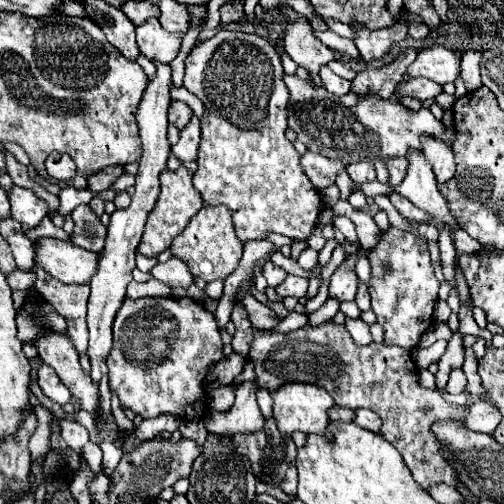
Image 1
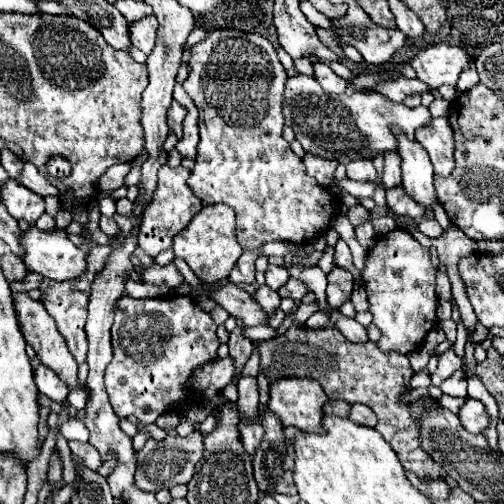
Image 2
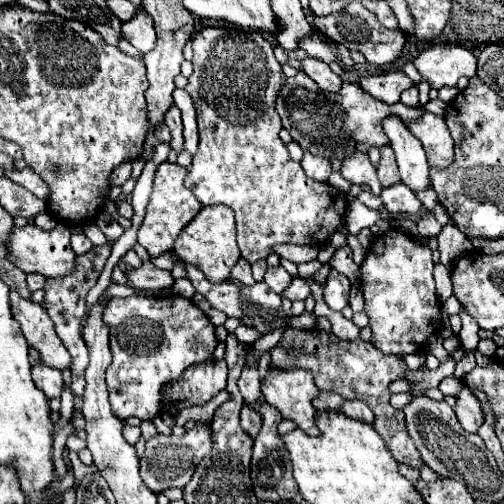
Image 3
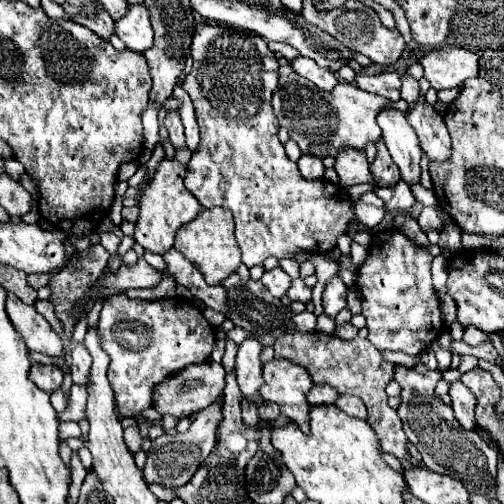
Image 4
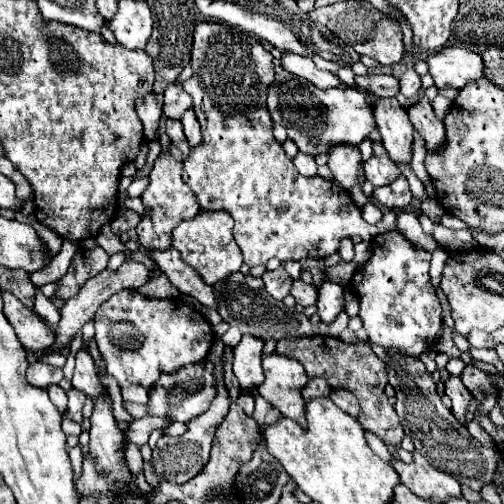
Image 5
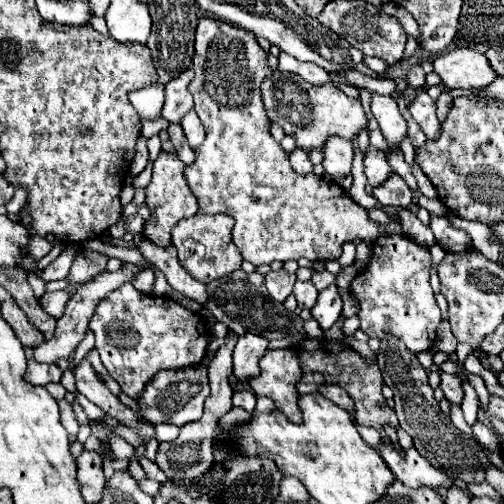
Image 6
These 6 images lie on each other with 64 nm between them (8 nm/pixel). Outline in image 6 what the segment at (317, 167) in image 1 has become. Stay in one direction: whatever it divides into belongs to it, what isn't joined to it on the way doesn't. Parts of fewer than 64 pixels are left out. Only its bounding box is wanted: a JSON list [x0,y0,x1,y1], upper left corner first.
[290,148,312,174]

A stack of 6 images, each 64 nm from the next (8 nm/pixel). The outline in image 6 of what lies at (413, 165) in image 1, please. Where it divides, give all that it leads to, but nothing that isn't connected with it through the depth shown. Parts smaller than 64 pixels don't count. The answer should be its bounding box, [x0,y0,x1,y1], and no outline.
[372,94,406,148]

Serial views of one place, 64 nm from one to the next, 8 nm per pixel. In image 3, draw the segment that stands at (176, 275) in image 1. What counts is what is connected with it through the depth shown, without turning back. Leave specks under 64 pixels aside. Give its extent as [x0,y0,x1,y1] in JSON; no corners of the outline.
[124,262,174,290]

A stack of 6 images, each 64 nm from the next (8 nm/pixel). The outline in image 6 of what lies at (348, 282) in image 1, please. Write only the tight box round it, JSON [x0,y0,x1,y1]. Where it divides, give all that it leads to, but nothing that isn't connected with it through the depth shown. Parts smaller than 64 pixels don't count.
[310,286,342,332]

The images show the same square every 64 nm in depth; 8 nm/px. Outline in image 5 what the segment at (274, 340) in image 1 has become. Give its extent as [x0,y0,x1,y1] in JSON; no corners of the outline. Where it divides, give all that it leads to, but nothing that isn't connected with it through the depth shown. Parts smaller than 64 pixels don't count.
[276,336,404,446]

